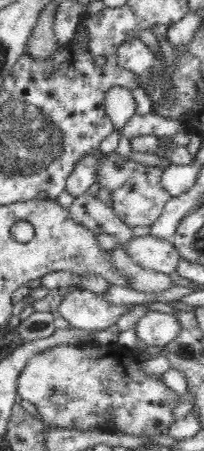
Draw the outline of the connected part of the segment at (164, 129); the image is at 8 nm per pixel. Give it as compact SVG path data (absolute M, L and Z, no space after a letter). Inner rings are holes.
M152 112L146 115L134 113L132 119L126 123L126 127L122 129L128 140L132 137L140 137L140 135L155 135L158 139L168 135L173 138L178 131L186 131L182 121Z

